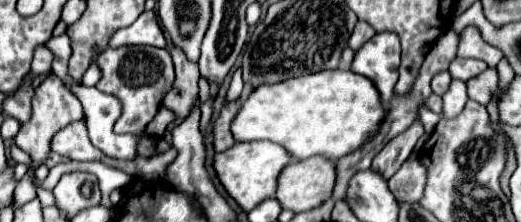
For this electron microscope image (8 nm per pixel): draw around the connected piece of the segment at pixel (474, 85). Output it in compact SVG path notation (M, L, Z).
M488 67L480 75L472 77L470 81L466 81L466 87L468 87L468 91L472 91L472 93L468 93L468 97L472 101L478 101L478 103L486 105L490 95L492 95L492 91L498 87L498 71Z

